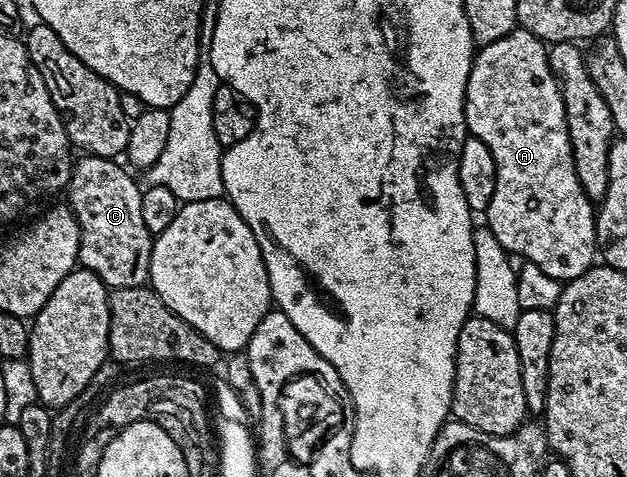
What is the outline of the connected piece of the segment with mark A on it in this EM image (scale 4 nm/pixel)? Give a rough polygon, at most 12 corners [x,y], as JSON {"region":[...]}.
{"region":[[516,28],[476,53],[468,135],[489,148],[486,229],[505,210],[597,258],[548,47]]}

